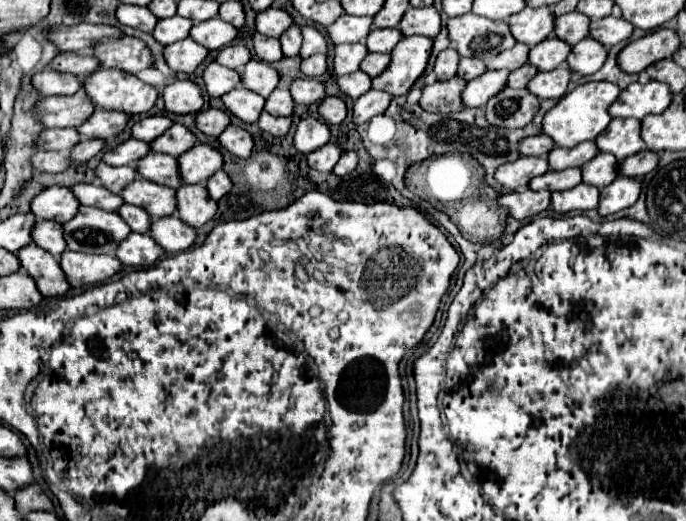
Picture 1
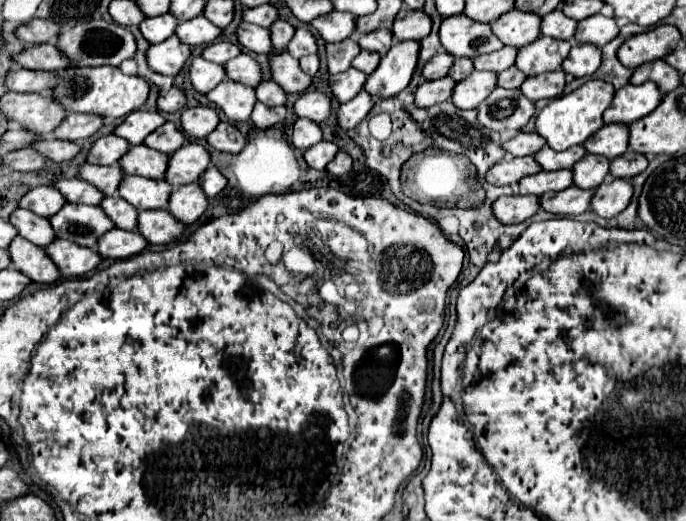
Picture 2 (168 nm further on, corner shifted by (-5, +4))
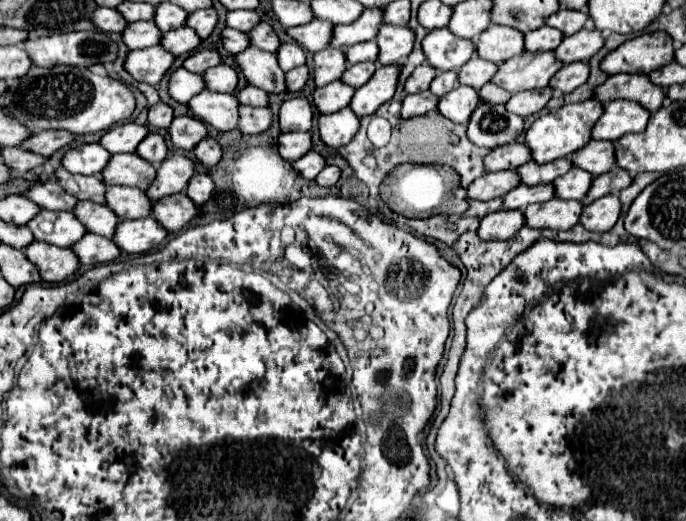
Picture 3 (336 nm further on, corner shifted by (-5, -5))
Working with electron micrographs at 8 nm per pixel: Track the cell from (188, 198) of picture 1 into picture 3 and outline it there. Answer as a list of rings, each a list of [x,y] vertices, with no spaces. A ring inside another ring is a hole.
[[[186,192],[166,196],[166,198],[158,200],[152,208],[152,216],[156,216],[156,220],[168,232],[180,232],[196,214],[198,214],[198,208],[188,198]]]

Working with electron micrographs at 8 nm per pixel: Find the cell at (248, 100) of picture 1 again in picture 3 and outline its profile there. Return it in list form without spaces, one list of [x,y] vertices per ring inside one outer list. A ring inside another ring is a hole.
[[[200,92],[188,102],[190,110],[194,112],[196,118],[202,122],[214,126],[216,130],[234,130],[240,114],[238,106],[240,102],[236,100],[236,94],[222,94],[222,92]]]

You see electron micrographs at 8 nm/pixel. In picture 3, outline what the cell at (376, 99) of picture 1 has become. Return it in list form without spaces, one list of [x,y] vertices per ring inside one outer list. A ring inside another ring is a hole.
[[[346,106],[334,114],[326,114],[318,118],[320,138],[330,148],[340,148],[348,144],[360,128],[360,118]]]

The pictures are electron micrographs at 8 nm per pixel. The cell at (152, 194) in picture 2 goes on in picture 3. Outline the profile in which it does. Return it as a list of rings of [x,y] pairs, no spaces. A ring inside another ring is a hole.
[[[110,186],[106,192],[106,204],[120,218],[146,218],[152,214],[152,200],[144,196],[138,188],[128,186]]]

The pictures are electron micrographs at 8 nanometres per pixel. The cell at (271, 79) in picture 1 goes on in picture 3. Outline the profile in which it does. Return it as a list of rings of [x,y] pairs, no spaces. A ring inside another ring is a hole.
[[[220,64],[216,68],[210,68],[204,74],[204,82],[208,90],[214,92],[234,92],[238,88],[238,72],[236,68],[228,64]]]

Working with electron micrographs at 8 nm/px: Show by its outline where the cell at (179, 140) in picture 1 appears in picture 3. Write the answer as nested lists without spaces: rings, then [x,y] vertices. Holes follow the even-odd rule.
[[[152,132],[150,136],[146,136],[140,144],[138,144],[138,156],[142,156],[144,160],[152,162],[154,166],[162,164],[162,160],[166,160],[168,156],[168,146],[164,142],[164,136],[158,132]]]

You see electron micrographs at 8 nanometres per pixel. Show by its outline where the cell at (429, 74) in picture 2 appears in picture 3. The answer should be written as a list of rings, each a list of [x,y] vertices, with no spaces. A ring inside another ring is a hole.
[[[422,64],[422,66],[418,66],[418,68],[412,72],[412,76],[406,80],[404,90],[410,92],[410,94],[428,90],[432,78],[436,78],[436,68],[432,68],[430,64]]]

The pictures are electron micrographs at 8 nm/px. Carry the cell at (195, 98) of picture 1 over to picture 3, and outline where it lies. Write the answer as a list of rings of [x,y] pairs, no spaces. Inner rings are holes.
[[[158,102],[148,112],[148,122],[152,126],[156,126],[156,128],[168,128],[168,124],[172,122],[172,118],[174,118],[172,116],[172,108],[168,104],[164,104],[164,102]]]

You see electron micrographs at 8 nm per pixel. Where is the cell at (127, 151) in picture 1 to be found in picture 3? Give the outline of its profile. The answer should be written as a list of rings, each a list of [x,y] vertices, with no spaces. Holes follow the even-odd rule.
[[[82,144],[70,150],[62,166],[72,174],[100,174],[110,160],[110,152],[102,144]]]

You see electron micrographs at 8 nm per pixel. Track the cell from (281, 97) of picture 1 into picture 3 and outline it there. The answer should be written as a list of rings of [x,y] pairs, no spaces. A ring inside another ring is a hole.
[[[246,86],[242,92],[238,92],[238,100],[240,104],[248,104],[248,106],[256,106],[256,108],[266,108],[268,102],[268,94],[256,86]]]

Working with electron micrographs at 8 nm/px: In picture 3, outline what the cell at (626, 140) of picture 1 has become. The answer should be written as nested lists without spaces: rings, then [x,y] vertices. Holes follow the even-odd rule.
[[[590,140],[584,148],[576,150],[570,154],[572,164],[576,164],[578,168],[600,176],[604,172],[608,172],[616,162],[616,154],[614,154],[614,142],[608,140]]]

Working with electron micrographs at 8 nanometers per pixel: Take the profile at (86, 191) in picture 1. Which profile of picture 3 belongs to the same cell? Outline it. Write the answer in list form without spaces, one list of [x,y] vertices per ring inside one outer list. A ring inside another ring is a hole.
[[[58,182],[38,184],[32,190],[24,192],[24,196],[30,198],[32,202],[40,204],[40,208],[44,208],[44,210],[72,212],[72,208],[76,208],[76,204],[78,204],[78,200],[74,196],[68,196],[68,192],[64,192],[64,188],[60,188]]]

